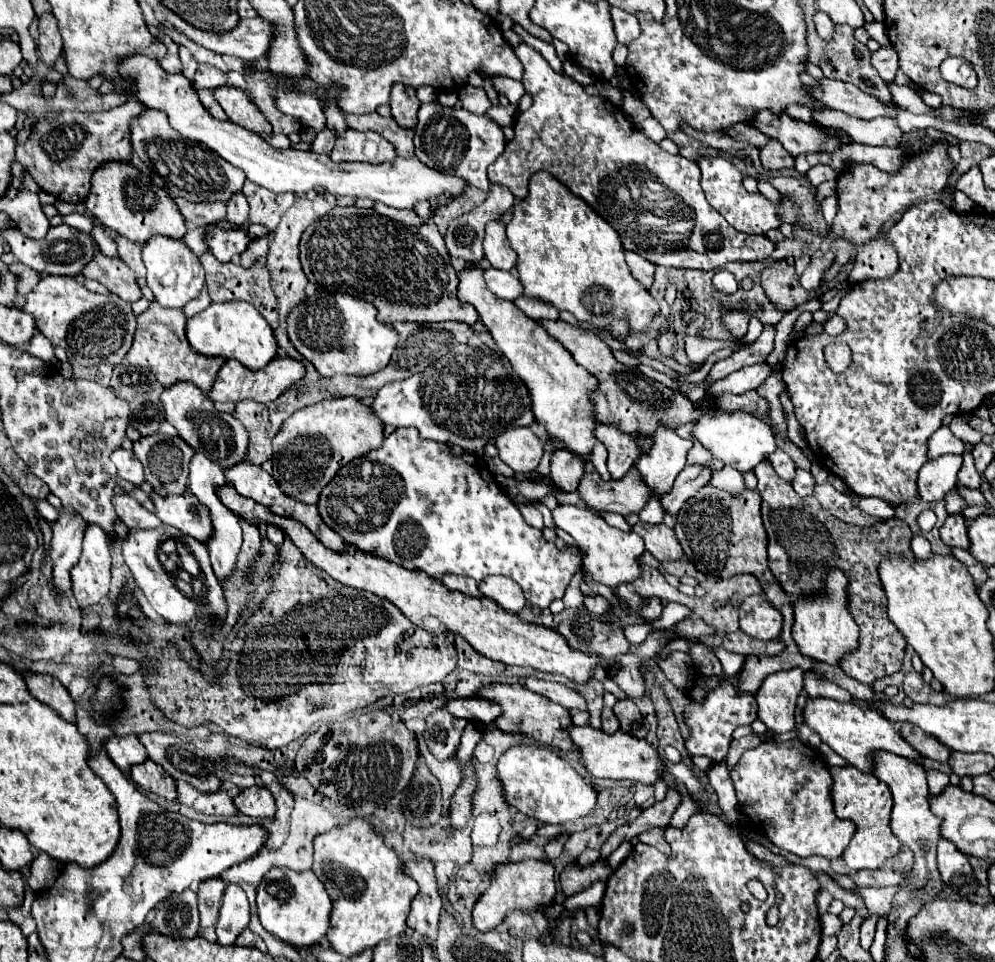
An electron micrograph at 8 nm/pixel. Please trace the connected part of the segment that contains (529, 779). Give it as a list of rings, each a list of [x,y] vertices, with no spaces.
[[[514,746],[498,760],[498,772],[508,804],[542,824],[564,824],[584,818],[596,810],[596,790],[586,784],[578,772],[568,762],[558,758],[550,748]]]

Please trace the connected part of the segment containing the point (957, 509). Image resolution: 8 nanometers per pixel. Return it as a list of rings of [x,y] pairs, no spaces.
[[[956,488],[950,490],[950,492],[944,496],[944,502],[946,502],[946,512],[948,512],[948,514],[962,514],[962,510],[968,506],[968,504],[958,496]]]

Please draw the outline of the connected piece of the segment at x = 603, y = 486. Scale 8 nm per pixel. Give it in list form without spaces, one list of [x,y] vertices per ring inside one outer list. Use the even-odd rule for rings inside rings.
[[[632,466],[628,474],[620,480],[602,482],[596,470],[584,472],[578,492],[582,500],[594,512],[616,512],[622,516],[638,514],[648,500],[654,496],[654,488],[650,488],[642,476],[638,476],[638,468]]]

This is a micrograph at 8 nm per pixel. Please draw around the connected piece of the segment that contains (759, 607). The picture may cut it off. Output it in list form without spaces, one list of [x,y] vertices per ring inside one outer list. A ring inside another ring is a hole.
[[[748,596],[740,606],[740,630],[758,640],[774,640],[780,634],[782,616],[764,596]]]

